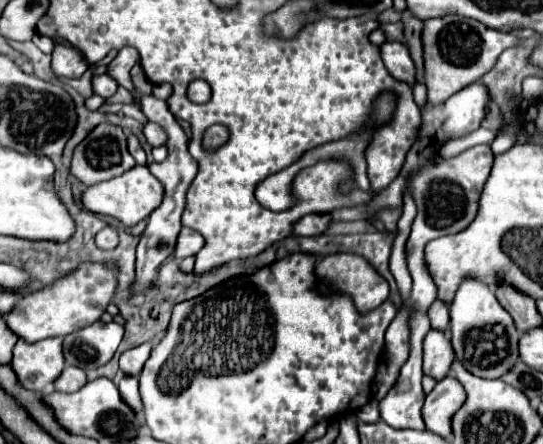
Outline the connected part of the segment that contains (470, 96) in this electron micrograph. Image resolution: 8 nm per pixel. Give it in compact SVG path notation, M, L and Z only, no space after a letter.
M475 81L467 87L463 87L461 91L457 91L455 95L451 95L447 101L443 101L439 105L433 105L427 101L421 107L421 125L419 125L415 143L407 151L403 169L397 175L397 179L389 187L385 187L377 195L373 195L371 201L357 205L357 207L333 209L329 213L333 221L337 221L337 217L371 217L373 211L401 207L403 195L409 189L411 189L411 197L417 205L417 217L411 225L411 233L409 233L407 247L405 247L407 267L409 267L409 273L413 277L413 289L411 289L409 301L405 301L401 305L395 321L389 325L389 329L385 333L385 353L381 357L381 369L375 376L373 397L377 400L383 399L395 384L401 365L409 357L409 349L411 349L411 345L409 345L409 341L411 341L409 319L411 319L411 315L413 313L425 313L427 315L431 303L437 299L437 285L435 285L435 281L429 273L427 261L425 261L425 245L429 241L441 237L441 235L451 235L451 233L463 231L475 219L477 201L479 201L483 183L489 177L489 169L493 165L493 155L491 155L489 145L471 147L471 149L467 149L467 151L463 151L451 159L441 157L441 147L453 139L465 137L465 135L473 133L475 129L479 129L481 121L485 119L487 105L491 101L493 99L489 95L489 89L481 81Z

